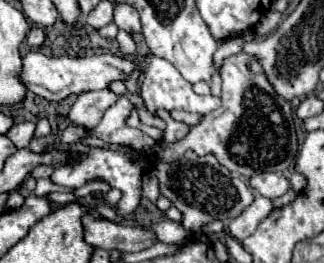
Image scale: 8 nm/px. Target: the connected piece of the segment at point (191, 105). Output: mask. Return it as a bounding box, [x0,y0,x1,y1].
[140,55,220,115]

